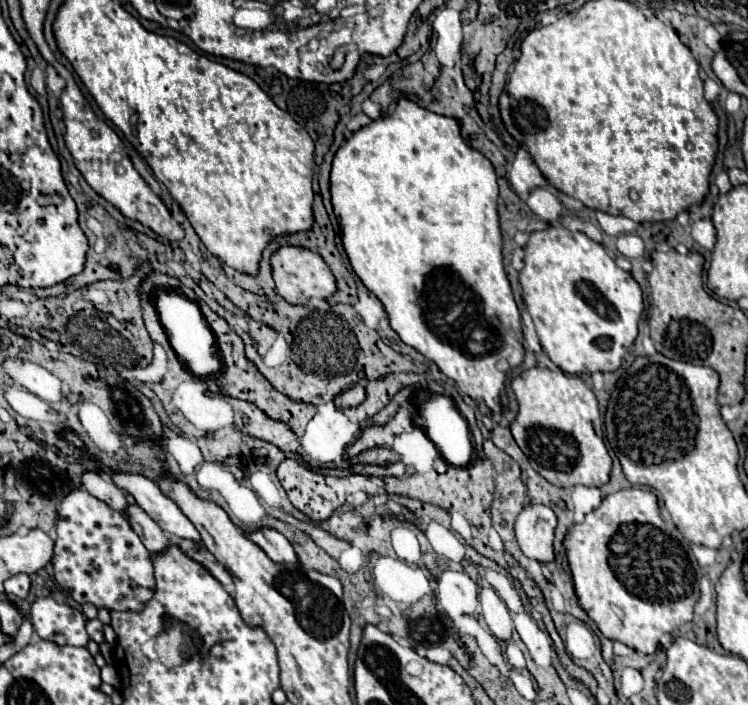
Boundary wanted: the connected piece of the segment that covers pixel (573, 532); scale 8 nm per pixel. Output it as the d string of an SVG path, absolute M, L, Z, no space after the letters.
M624 488L624 490L618 490L618 492L612 492L608 496L602 498L602 504L592 510L590 514L586 514L584 522L582 524L574 524L564 540L562 540L564 548L566 548L566 558L568 558L568 568L570 568L570 574L572 574L572 584L574 584L574 592L576 592L576 598L578 598L578 604L580 608L596 622L598 630L602 632L602 636L610 638L610 640L618 640L622 644L626 644L628 648L634 648L636 652L642 652L642 654L654 654L656 648L658 648L658 642L660 642L660 636L666 634L666 632L672 632L674 628L682 626L684 622L690 622L692 620L692 606L696 604L696 590L694 590L694 568L692 568L692 562L686 554L686 550L680 546L678 540L674 540L668 532L666 532L666 524L664 520L660 518L660 508L658 508L658 500L654 496L654 492L650 490L644 490L644 488Z

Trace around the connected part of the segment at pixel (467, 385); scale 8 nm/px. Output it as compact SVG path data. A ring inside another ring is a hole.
M402 96L396 102L394 112L384 114L378 120L372 120L368 126L362 126L360 130L352 132L352 136L338 148L332 172L330 172L330 192L332 192L332 206L334 214L340 218L342 228L342 244L348 254L348 260L356 272L356 276L362 280L362 284L384 304L390 326L396 330L400 340L412 348L416 348L420 354L424 354L428 360L436 362L436 366L452 378L460 390L474 400L484 400L486 408L492 410L492 406L500 406L500 392L504 390L506 370L516 368L524 360L524 346L522 346L522 328L520 328L520 312L512 298L510 282L504 272L502 264L502 236L498 226L498 212L496 212L496 200L498 200L498 182L496 172L490 164L490 160L468 146L460 134L460 120L434 114L422 106L418 106L414 100L408 100Z

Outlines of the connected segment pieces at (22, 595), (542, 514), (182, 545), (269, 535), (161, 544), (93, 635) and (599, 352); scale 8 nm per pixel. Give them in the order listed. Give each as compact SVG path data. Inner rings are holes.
M16 574L4 582L6 594L16 596L18 600L26 600L28 590L30 590L30 578L26 574Z
M526 504L516 516L514 532L520 550L534 560L554 560L552 540L556 528L556 514L544 504Z
M178 540L176 544L178 544L178 548L180 548L186 556L190 556L194 562L202 564L202 566L224 586L224 590L232 596L234 584L232 584L232 580L228 580L228 572L224 572L224 568L220 568L220 564L216 564L216 560L212 560L212 554L210 554L204 546L192 544L190 540Z
M260 528L256 532L250 532L248 538L252 542L256 542L274 562L298 562L298 556L296 556L292 544L276 530Z
M128 506L128 522L152 556L162 554L170 546L170 540L164 536L164 532L160 532L160 526L140 506Z
M98 618L96 620L88 620L86 622L86 630L88 630L90 640L94 640L96 644L106 642L106 638L104 638L104 626L102 626L102 622Z
M548 226L530 234L524 246L524 268L520 272L520 286L526 310L530 312L536 334L548 358L568 374L614 372L620 368L624 354L634 344L638 334L638 320L644 310L642 290L630 272L624 272L606 254L602 244L590 240L584 232L570 232L562 226Z

